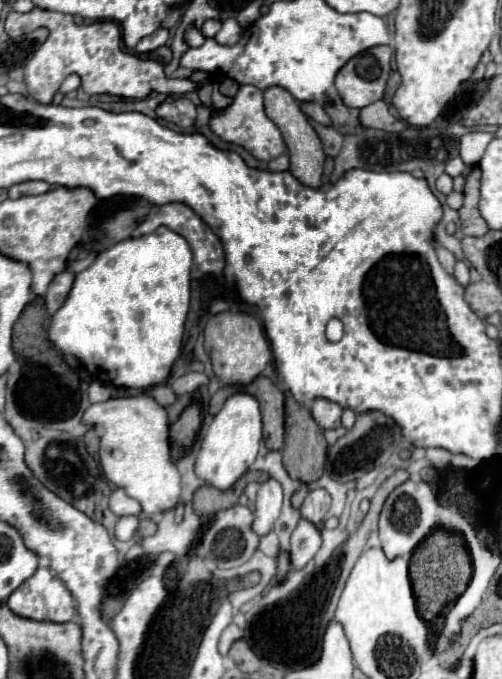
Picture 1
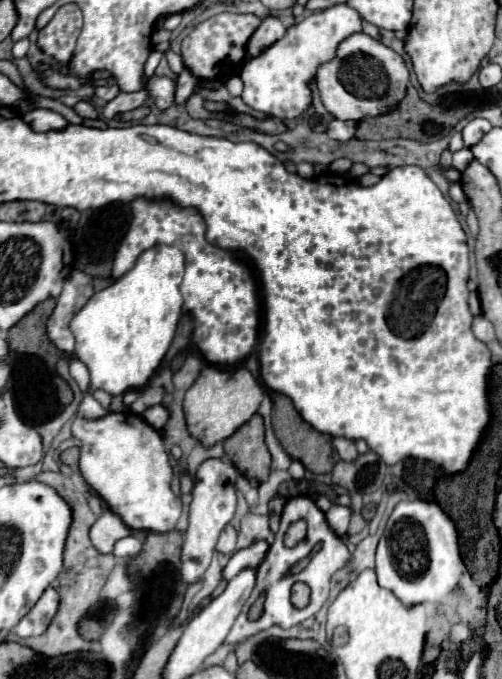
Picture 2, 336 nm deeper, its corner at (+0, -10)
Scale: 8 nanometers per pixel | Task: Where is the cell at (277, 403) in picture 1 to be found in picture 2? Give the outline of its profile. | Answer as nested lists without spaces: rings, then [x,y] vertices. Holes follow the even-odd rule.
[[[254,414],[228,442],[224,452],[236,466],[236,470],[250,482],[266,482],[270,474],[270,452],[264,442],[262,416]]]

